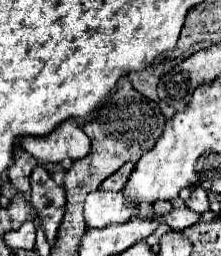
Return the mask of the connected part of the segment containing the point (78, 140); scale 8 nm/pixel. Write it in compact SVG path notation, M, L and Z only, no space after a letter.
M68 120L50 136L26 136L22 146L42 164L58 164L66 158L72 162L84 158L90 152L90 138L74 120Z

